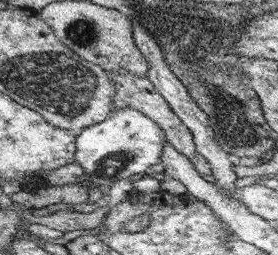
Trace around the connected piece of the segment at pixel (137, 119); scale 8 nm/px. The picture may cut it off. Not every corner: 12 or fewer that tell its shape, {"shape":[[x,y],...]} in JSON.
{"shape":[[132,108],[78,132],[87,187],[149,175],[165,143]]}

